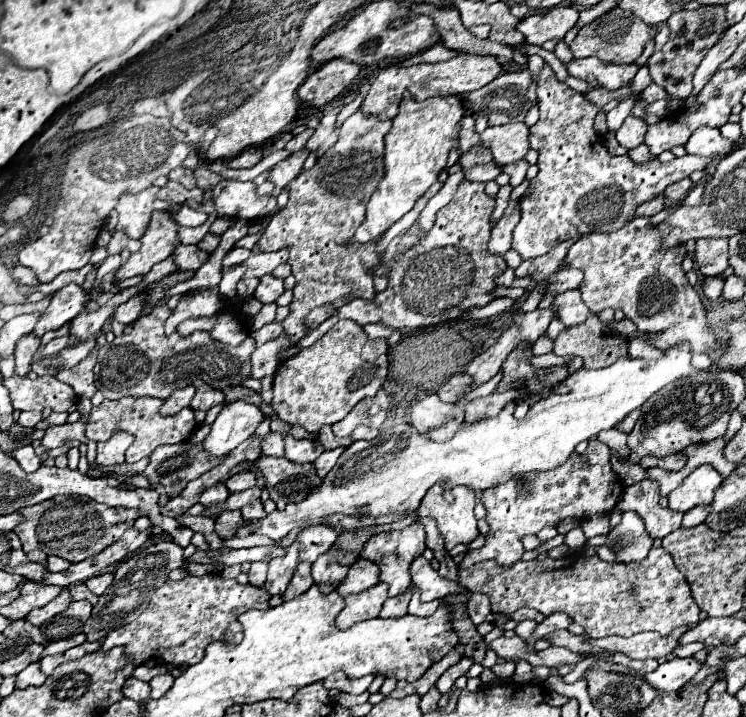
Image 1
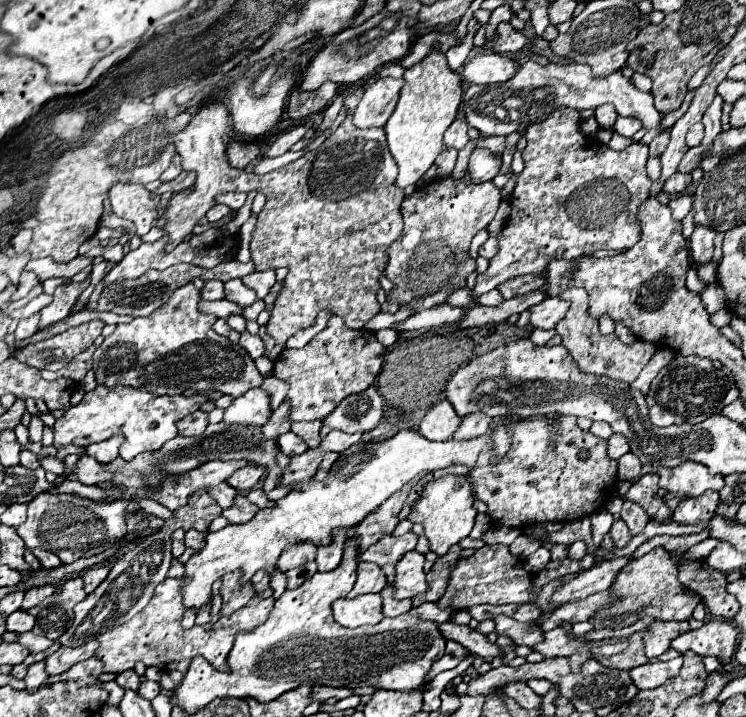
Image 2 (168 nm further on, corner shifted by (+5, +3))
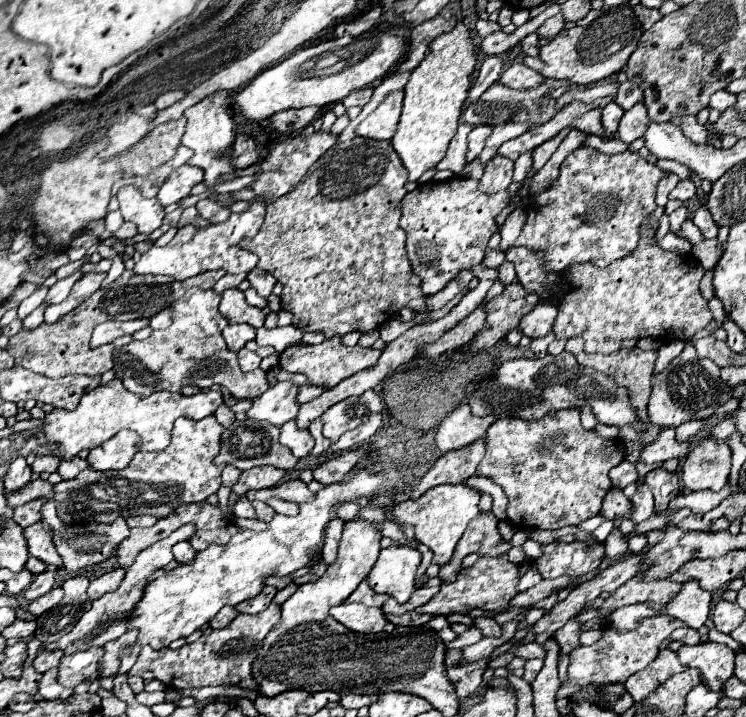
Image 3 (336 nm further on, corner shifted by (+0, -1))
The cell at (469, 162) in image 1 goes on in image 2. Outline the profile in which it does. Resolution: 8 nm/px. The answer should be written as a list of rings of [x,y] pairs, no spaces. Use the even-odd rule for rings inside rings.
[[[473,150],[467,172],[471,176],[471,182],[487,182],[499,174],[499,168],[501,168],[499,156],[487,150]]]

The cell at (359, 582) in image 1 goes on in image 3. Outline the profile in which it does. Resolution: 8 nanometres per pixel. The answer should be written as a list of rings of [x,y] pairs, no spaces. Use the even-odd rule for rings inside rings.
[[[366,580],[360,582],[360,586],[346,598],[346,602],[360,602],[360,604],[364,604],[364,606],[378,606],[378,608],[380,608],[386,600],[388,600],[388,596],[376,594],[376,592],[368,586]]]

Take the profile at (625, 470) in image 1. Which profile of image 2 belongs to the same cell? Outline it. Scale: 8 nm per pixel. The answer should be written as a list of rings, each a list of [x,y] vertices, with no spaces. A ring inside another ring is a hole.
[[[691,460],[675,468],[647,464],[642,467],[640,475],[650,472],[657,472],[661,476],[661,488],[665,488],[669,494],[699,496],[705,490],[721,490],[725,484],[721,474],[711,474],[703,464],[695,464]]]

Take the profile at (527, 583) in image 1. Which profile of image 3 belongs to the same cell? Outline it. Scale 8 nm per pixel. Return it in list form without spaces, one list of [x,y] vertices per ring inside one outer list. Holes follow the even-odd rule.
[[[498,556],[498,558],[478,558],[474,566],[462,570],[458,574],[458,580],[452,584],[444,584],[440,588],[440,592],[424,606],[420,606],[416,612],[418,614],[430,614],[430,616],[438,616],[438,614],[452,614],[452,612],[460,612],[466,614],[474,608],[480,608],[484,612],[498,612],[504,610],[510,600],[516,596],[516,584],[518,584],[518,566],[508,562],[506,556]]]

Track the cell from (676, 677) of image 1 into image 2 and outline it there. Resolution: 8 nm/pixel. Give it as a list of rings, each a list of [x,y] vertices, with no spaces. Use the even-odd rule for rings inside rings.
[[[675,658],[671,662],[653,662],[653,664],[643,664],[633,668],[629,674],[633,678],[635,684],[639,684],[641,690],[649,690],[649,688],[659,688],[659,684],[665,684],[671,676],[677,676],[679,668],[681,668],[683,658]]]

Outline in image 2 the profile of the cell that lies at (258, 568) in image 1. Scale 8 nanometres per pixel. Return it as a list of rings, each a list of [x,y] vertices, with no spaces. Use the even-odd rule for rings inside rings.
[[[231,572],[231,574],[223,576],[221,596],[223,596],[221,614],[231,614],[237,608],[241,608],[243,604],[247,604],[251,596],[255,596],[255,588],[253,588],[251,580],[247,584],[239,584],[239,572]]]

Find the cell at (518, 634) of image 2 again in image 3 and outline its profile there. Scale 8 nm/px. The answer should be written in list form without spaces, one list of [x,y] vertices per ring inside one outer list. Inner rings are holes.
[[[480,616],[480,618],[474,618],[472,620],[472,626],[478,628],[482,632],[482,636],[494,636],[498,638],[502,634],[502,628],[498,626],[498,622],[494,622],[492,618],[488,616]]]

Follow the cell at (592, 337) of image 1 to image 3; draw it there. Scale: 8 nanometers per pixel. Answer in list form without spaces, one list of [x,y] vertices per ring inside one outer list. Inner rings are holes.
[[[570,338],[568,344],[566,344],[566,350],[576,356],[578,364],[600,370],[608,378],[616,380],[616,384],[628,388],[628,396],[630,396],[630,402],[636,410],[636,416],[640,416],[640,420],[644,420],[644,422],[650,422],[648,414],[646,414],[646,404],[648,404],[648,396],[650,396],[650,376],[652,376],[654,364],[656,364],[656,352],[652,352],[652,350],[644,352],[640,348],[632,348],[632,350],[622,348],[622,350],[612,352],[612,354],[586,354],[584,352],[584,342],[580,338]]]

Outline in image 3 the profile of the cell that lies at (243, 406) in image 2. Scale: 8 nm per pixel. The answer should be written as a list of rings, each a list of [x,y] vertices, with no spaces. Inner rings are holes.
[[[278,382],[268,388],[262,396],[258,396],[252,408],[246,412],[252,420],[266,420],[274,426],[282,426],[296,418],[300,404],[296,400],[298,386],[292,382]]]

